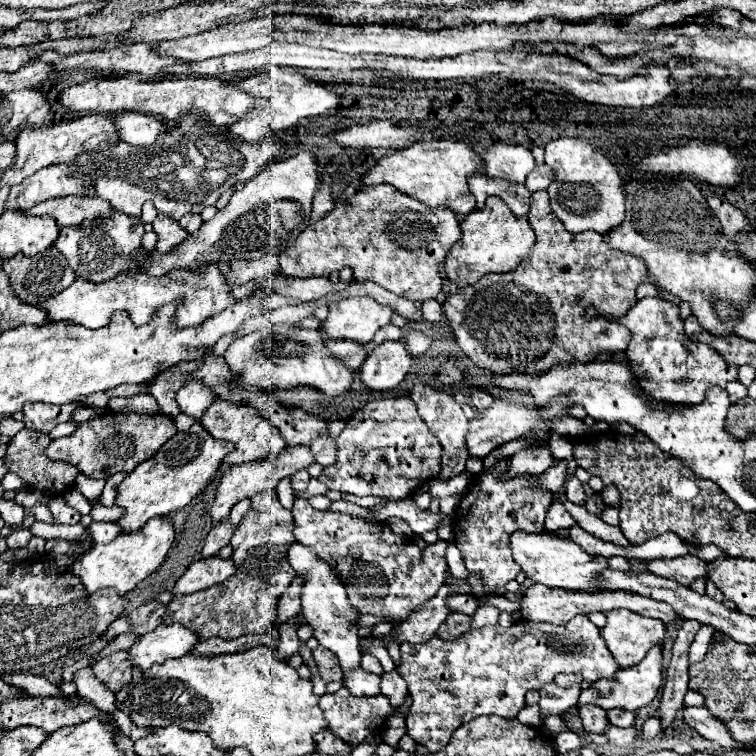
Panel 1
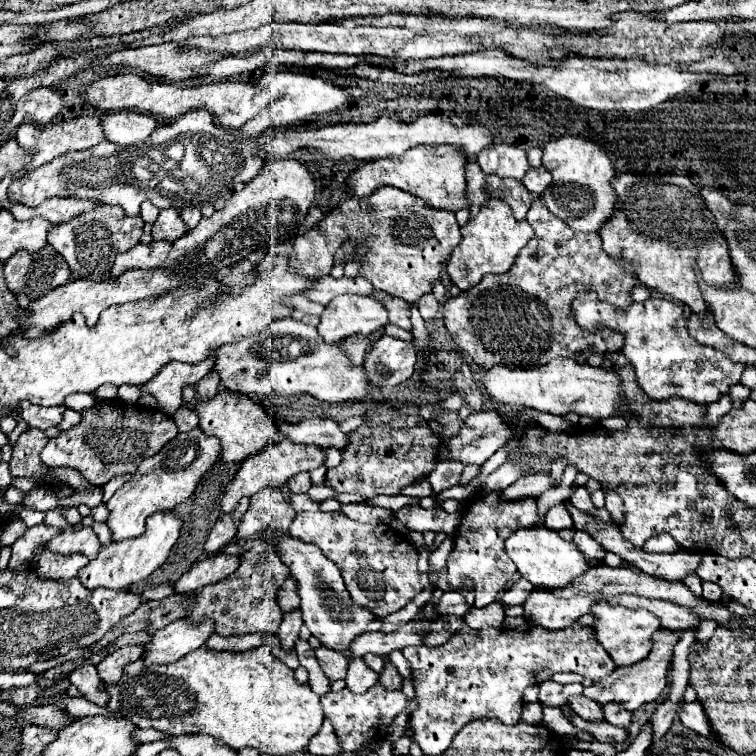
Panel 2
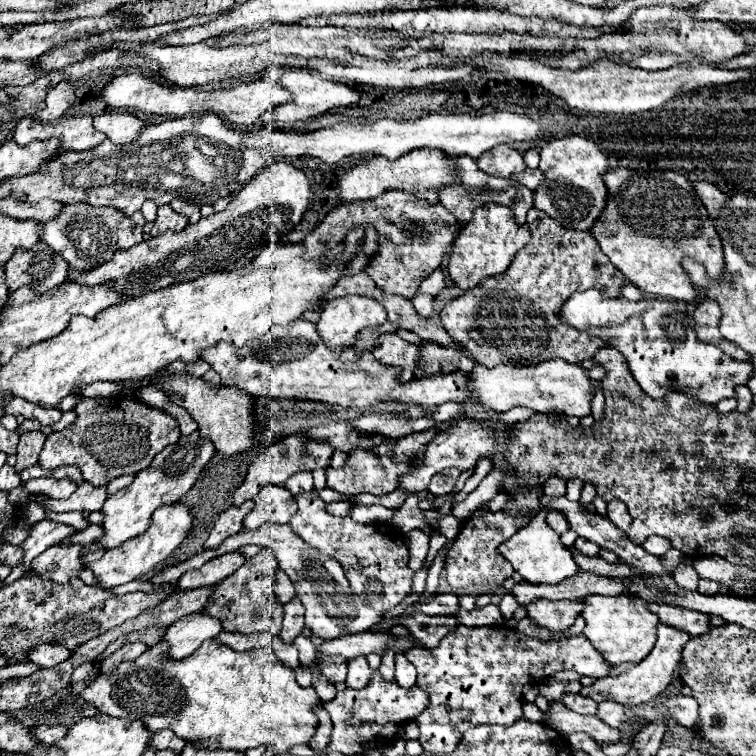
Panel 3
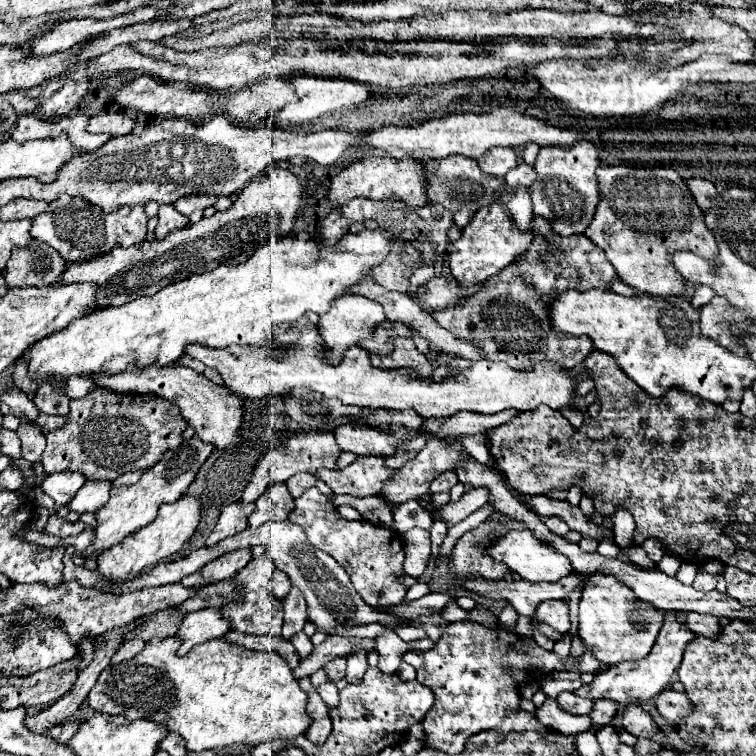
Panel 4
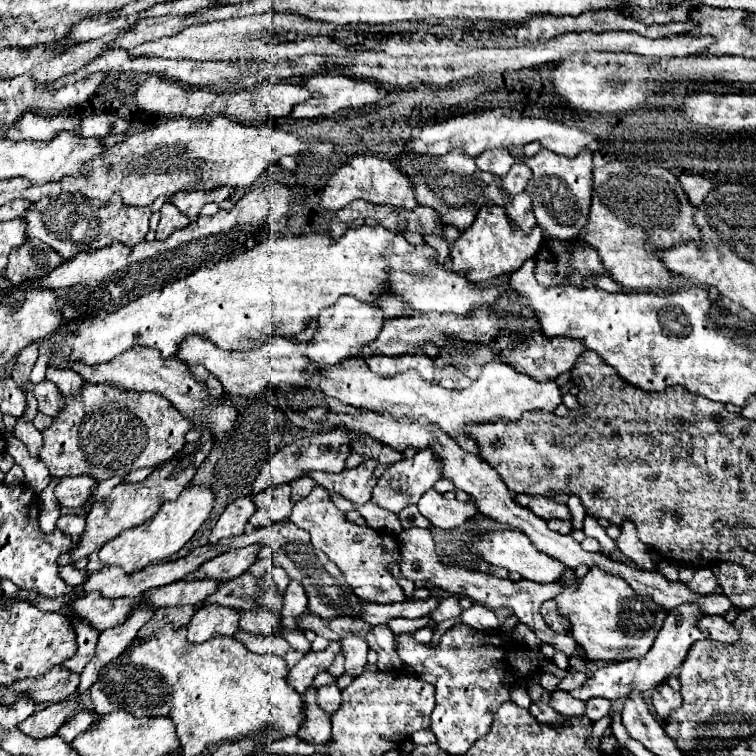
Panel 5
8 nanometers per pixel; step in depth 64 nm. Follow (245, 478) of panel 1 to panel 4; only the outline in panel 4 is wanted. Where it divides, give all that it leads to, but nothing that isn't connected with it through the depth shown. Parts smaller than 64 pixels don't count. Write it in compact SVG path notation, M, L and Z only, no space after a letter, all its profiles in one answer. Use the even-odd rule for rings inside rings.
M302 432L302 434L294 434L290 436L282 446L270 450L256 466L254 476L250 480L250 484L246 486L242 500L244 502L254 502L266 486L278 484L278 482L286 482L290 476L298 474L298 472L316 472L320 468L328 468L334 470L336 468L336 460L342 454L340 446L334 440L332 432Z

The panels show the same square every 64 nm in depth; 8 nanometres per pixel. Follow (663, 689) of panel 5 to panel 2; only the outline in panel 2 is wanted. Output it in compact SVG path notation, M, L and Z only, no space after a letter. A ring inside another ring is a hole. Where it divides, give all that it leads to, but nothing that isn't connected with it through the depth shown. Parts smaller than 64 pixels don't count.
M682 702L682 706L678 708L678 718L686 728L698 732L700 736L716 738L716 736L712 736L710 728L708 728L708 718L706 718L700 702Z

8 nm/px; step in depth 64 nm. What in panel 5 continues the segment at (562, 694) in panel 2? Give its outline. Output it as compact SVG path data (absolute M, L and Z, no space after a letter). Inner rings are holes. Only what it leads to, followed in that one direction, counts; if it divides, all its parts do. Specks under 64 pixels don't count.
M568 668L568 674L562 678L562 682L558 684L558 688L565 692L572 692L574 688L582 686L584 680L586 680L586 674L582 674L582 672L574 670L574 668Z

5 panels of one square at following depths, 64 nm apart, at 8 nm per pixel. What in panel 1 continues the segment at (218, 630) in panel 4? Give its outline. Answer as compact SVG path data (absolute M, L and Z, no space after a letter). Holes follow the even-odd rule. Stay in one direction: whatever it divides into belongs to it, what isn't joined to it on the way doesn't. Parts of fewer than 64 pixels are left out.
M162 624L154 632L148 632L138 638L138 642L128 650L132 666L148 670L152 664L162 664L168 658L180 658L188 654L200 636L184 628L182 624Z

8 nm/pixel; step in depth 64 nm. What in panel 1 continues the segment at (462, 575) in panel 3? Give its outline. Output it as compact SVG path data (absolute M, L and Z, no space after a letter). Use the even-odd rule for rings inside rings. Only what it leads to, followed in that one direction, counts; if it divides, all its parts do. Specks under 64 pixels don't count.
M502 460L496 464L492 472L473 477L470 488L458 508L460 516L462 512L466 512L468 522L464 522L460 530L456 530L454 544L458 546L464 558L466 570L482 578L486 594L500 592L520 572L520 566L514 562L510 542L508 542L512 532L516 530L544 532L544 516L548 506L552 504L552 494L548 490L532 490L528 486L530 476L506 478L504 476L506 466L508 460ZM468 506L470 510L462 510Z

